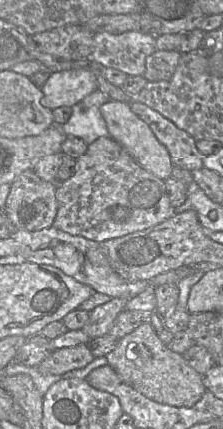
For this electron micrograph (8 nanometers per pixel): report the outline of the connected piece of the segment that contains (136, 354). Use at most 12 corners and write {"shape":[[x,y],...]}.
{"shape":[[150,321],[106,358],[157,403],[192,407],[203,376]]}

